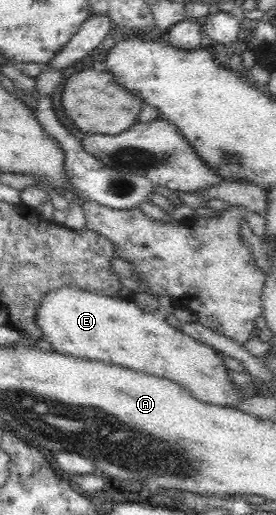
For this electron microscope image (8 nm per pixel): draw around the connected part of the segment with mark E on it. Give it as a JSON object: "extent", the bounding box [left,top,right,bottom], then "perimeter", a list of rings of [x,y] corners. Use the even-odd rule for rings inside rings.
{"extent":[36,287,244,407],"perimeter":[[[76,287],[50,291],[36,311],[37,325],[54,352],[120,365],[179,383],[194,399],[221,407],[244,400],[228,380],[222,353],[170,326],[158,312],[146,313],[132,299],[98,295]]]}

